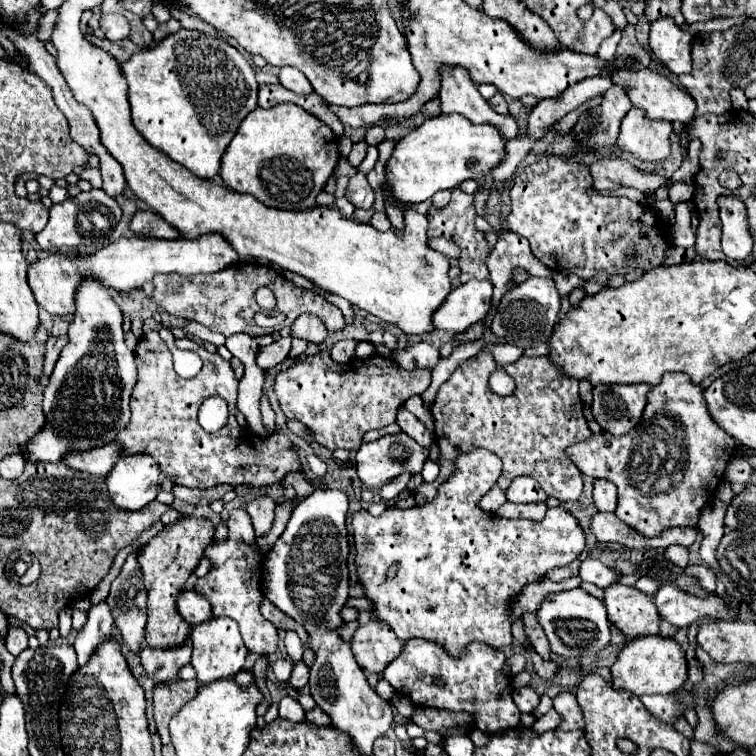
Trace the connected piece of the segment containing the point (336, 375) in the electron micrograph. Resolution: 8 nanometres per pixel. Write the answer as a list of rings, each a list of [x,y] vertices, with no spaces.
[[[320,351],[316,355],[308,355],[306,361],[298,361],[286,371],[282,371],[276,377],[276,395],[280,401],[280,407],[288,419],[298,419],[304,425],[310,427],[314,433],[314,439],[318,445],[336,451],[336,449],[346,449],[346,451],[358,451],[362,445],[362,435],[370,429],[380,429],[396,421],[398,409],[412,397],[412,395],[422,395],[430,385],[430,369],[414,369],[406,371],[400,365],[396,365],[394,359],[370,355],[366,361],[364,359],[352,359],[348,363],[334,363],[330,359],[328,351]]]

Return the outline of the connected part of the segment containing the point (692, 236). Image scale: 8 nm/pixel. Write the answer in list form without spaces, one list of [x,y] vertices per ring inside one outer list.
[[[688,201],[686,203],[678,203],[676,205],[676,225],[670,229],[670,237],[674,245],[680,247],[692,247],[696,241],[696,233],[690,225],[690,209],[688,209]]]

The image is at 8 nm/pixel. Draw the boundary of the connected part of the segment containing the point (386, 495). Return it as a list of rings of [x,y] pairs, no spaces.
[[[402,473],[400,477],[396,477],[396,479],[388,481],[386,485],[382,485],[382,489],[380,489],[380,497],[382,497],[384,501],[390,501],[390,499],[398,497],[398,495],[406,489],[408,481],[410,481],[410,475],[408,475],[408,473]]]

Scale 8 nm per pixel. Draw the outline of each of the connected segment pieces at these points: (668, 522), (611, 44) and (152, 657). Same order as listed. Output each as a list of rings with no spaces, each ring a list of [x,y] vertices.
[[[668,373],[658,385],[650,389],[646,409],[636,429],[630,429],[630,433],[622,437],[614,437],[604,431],[594,433],[588,441],[568,447],[568,459],[580,469],[580,473],[612,481],[618,487],[616,515],[642,535],[656,537],[660,535],[660,531],[676,527],[680,523],[684,527],[698,527],[700,511],[722,481],[724,469],[734,449],[736,441],[728,437],[728,433],[724,433],[724,429],[720,429],[716,421],[712,421],[708,407],[704,405],[704,389],[700,385],[692,385],[692,381],[684,373]]]
[[[616,29],[616,31],[614,31],[614,33],[600,45],[600,49],[598,49],[598,57],[604,59],[604,61],[612,61],[612,57],[616,55],[616,45],[618,45],[620,37],[622,37],[622,31]]]
[[[192,639],[184,641],[184,645],[178,645],[176,649],[156,649],[156,647],[142,647],[142,667],[148,677],[152,677],[156,683],[178,679],[178,669],[186,663],[190,663],[192,653]]]

